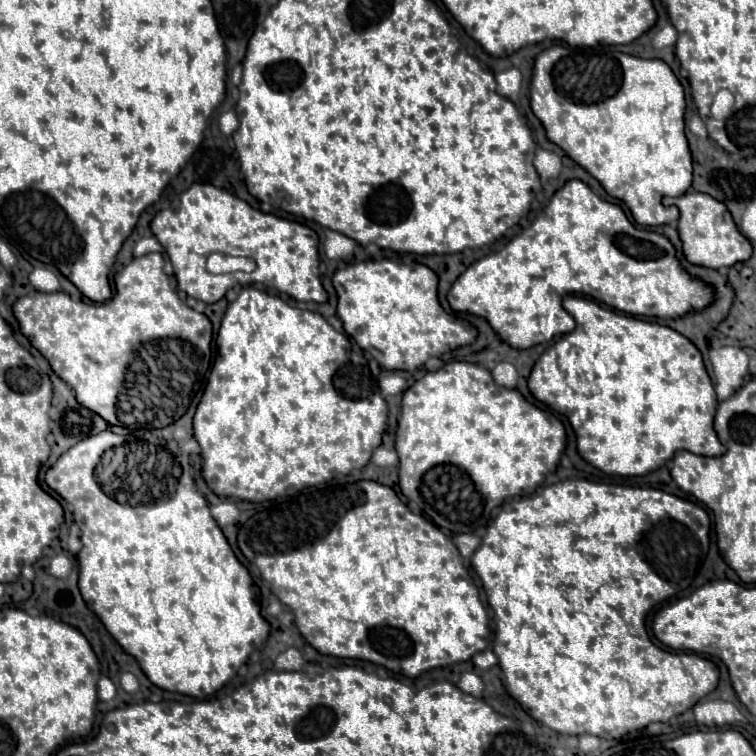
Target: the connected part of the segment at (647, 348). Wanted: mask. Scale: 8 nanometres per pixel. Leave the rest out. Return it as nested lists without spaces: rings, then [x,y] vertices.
[[[569,294],[562,298],[562,306],[564,310],[576,320],[576,328],[568,334],[564,334],[560,340],[556,340],[534,364],[532,374],[528,378],[528,388],[532,392],[532,396],[542,402],[544,406],[560,412],[562,416],[568,418],[574,434],[576,434],[576,446],[578,446],[578,454],[592,466],[596,466],[598,470],[606,472],[606,474],[618,474],[618,476],[644,476],[656,468],[660,468],[666,460],[670,460],[674,456],[674,452],[678,450],[688,450],[692,454],[700,454],[700,456],[722,456],[726,452],[726,448],[720,444],[716,432],[714,432],[714,412],[716,412],[716,392],[712,386],[712,380],[706,372],[704,360],[698,352],[698,348],[684,338],[682,334],[678,334],[676,330],[656,324],[656,322],[644,321],[624,313],[616,312],[614,310],[606,310],[604,306],[600,306],[598,302],[590,300],[582,295]]]

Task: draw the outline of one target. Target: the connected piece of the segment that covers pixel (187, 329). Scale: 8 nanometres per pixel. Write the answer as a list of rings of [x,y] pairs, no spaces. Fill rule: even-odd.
[[[162,254],[134,258],[122,272],[114,276],[114,282],[116,296],[104,304],[74,302],[64,292],[36,292],[36,296],[18,298],[12,310],[20,324],[20,332],[50,362],[50,368],[56,372],[56,376],[60,376],[74,390],[78,404],[84,404],[84,408],[96,412],[108,420],[108,424],[130,430],[164,428],[178,420],[186,412],[192,398],[204,390],[212,366],[212,324],[204,314],[194,312],[178,298],[168,276],[164,274]]]

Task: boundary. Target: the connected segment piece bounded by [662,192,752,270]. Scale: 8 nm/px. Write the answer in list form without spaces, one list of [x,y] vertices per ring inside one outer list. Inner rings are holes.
[[[686,192],[678,198],[664,198],[664,206],[676,206],[680,210],[678,236],[682,240],[682,252],[690,264],[704,268],[728,268],[736,262],[746,262],[752,256],[750,242],[738,232],[728,208],[702,192]]]

